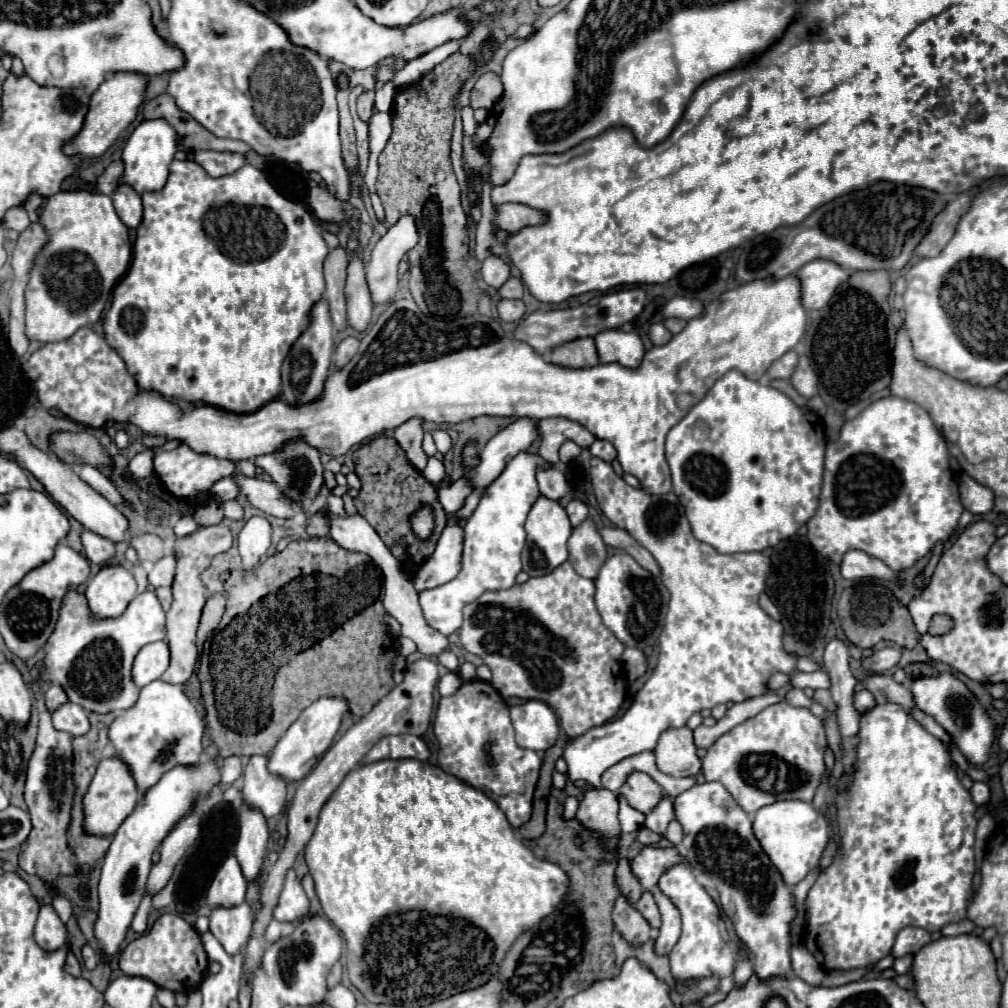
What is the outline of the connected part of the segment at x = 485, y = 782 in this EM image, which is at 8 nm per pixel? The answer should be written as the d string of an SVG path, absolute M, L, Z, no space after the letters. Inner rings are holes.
M465 681L453 695L441 697L433 721L433 733L439 741L439 767L463 783L483 791L507 815L511 827L521 827L531 817L531 801L539 779L541 755L519 749L509 719L509 705L487 681ZM489 745L489 755L485 751ZM493 761L493 765L489 765Z

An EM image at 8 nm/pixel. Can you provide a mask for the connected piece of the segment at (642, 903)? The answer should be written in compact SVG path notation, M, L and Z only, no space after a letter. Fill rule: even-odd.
M643 893L641 895L641 899L635 903L635 909L647 919L647 923L651 925L651 927L655 927L655 929L659 929L661 927L661 917L659 917L659 909L657 909L657 903L655 903L655 899L653 899L653 895L651 893Z

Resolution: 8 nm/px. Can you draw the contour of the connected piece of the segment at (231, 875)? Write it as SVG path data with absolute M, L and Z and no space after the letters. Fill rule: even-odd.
M233 855L225 859L221 869L217 871L213 883L209 885L207 903L209 907L235 907L245 901L247 881L241 873L241 867Z

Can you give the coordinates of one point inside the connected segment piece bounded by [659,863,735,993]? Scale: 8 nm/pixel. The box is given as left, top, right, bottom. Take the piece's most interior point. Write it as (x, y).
(703, 950)

